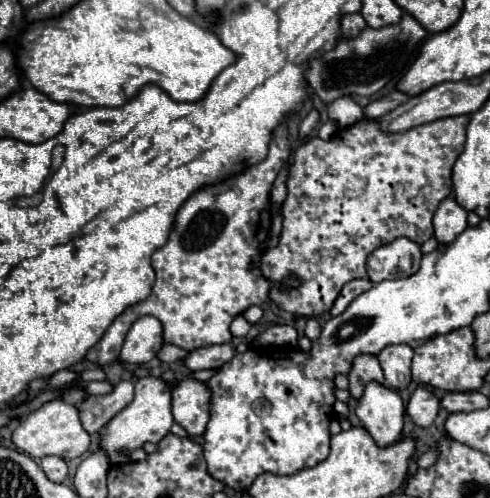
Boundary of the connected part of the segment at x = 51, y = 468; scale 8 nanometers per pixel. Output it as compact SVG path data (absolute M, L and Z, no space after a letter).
M44 456L40 460L40 466L44 470L44 474L48 476L48 480L52 482L62 482L64 476L68 474L68 468L66 468L66 462L58 456Z

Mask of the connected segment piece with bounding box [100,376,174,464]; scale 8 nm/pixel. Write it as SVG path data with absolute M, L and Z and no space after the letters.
M146 376L136 380L134 386L136 386L134 400L122 412L118 412L100 432L100 448L106 452L110 464L130 462L130 456L124 454L124 450L132 452L142 448L146 442L160 442L170 432L170 426L174 424L170 412L170 390L160 378Z

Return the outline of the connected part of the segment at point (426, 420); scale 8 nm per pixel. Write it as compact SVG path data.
M416 388L416 392L410 396L406 412L416 426L428 428L434 422L438 408L440 408L438 398L428 388Z

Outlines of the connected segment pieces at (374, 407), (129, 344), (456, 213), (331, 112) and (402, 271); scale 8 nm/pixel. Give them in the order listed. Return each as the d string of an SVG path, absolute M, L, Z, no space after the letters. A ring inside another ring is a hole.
M370 382L358 400L356 414L378 446L390 446L402 438L404 404L396 390Z
M154 316L138 318L126 334L120 350L120 362L144 364L150 362L162 346L162 324Z
M452 198L444 200L434 214L434 238L438 244L452 244L466 228L466 210Z
M340 96L336 98L330 106L328 106L328 116L332 120L338 122L340 128L346 128L346 126L352 126L354 122L362 120L364 118L364 112L362 108L352 100L352 96Z
M396 238L390 244L376 248L366 262L368 278L382 282L386 278L406 278L420 266L420 246L408 238Z

